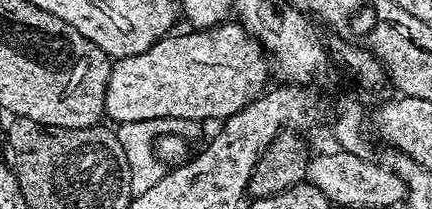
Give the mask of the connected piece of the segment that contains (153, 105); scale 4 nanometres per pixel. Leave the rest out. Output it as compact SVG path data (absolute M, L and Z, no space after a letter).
M224 23L206 31L187 32L191 33L183 33L180 37L175 37L176 35L162 37L157 44L149 47L149 51L141 51L141 55L118 58L112 64L103 108L108 118L112 117L119 125L166 117L196 123L211 121L214 117L226 119L241 111L268 88L269 58L263 52L262 45L248 35L242 25Z

